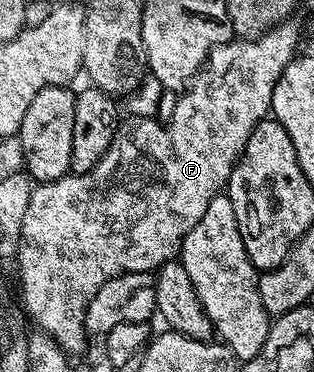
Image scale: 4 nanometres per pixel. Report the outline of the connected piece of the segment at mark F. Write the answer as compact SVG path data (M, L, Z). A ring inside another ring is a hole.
M294 19L281 21L279 25L274 25L266 33L261 33L253 39L232 39L226 45L216 47L210 52L210 58L206 60L205 66L196 74L194 80L190 82L188 88L181 94L182 97L174 105L174 137L153 117L133 117L123 120L119 124L116 135L100 163L87 173L70 173L65 177L55 181L43 181L35 184L31 191L31 198L28 199L28 209L24 214L23 230L20 231L20 243L17 256L16 272L18 271L18 289L22 292L22 305L26 308L26 313L35 321L34 325L39 330L48 334L55 343L67 354L78 353L86 345L88 334L86 331L86 308L88 303L104 287L108 279L118 277L122 273L150 273L156 271L165 261L173 261L179 256L182 248L182 241L204 219L204 211L208 211L208 203L212 203L214 196L229 182L230 172L234 170L234 165L238 161L238 156L244 151L248 143L248 135L261 121L267 120L271 112L270 104L272 95L276 91L276 83L290 62L294 60L298 49L298 25Z

